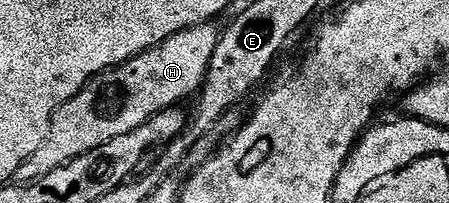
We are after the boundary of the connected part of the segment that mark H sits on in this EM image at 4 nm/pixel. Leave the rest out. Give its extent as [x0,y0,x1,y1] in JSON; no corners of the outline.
[16,23,221,183]

